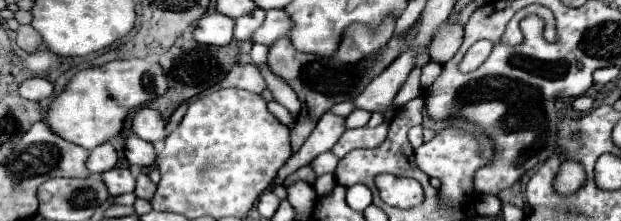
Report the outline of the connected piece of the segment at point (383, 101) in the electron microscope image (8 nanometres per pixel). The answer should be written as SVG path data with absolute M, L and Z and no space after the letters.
M410 49L403 52L388 68L376 76L356 98L350 100L354 104L354 108L362 108L368 112L380 112L384 116L384 120L390 122L396 114L396 110L394 110L396 92L407 80L417 53Z

